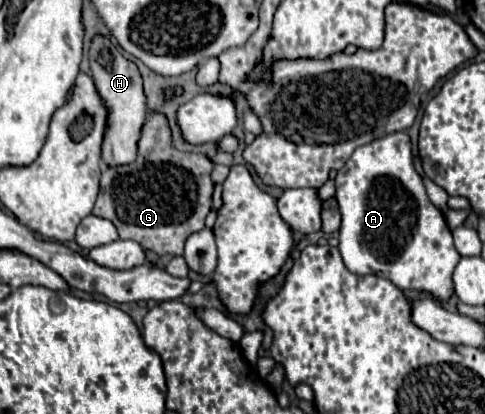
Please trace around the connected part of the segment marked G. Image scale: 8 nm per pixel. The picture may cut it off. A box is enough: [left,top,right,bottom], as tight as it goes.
[92,110,214,256]

